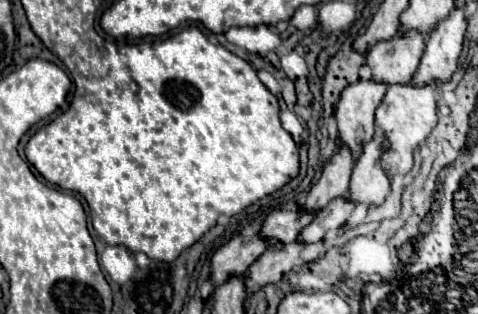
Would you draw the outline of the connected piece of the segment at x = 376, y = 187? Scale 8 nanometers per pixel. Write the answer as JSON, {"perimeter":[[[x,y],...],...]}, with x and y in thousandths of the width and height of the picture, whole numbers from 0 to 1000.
{"perimeter":[[[778,439],[770,452],[770,478],[745,516],[732,580],[728,637],[741,650],[795,656],[816,611],[816,580],[803,567],[803,541],[795,541],[795,452]]]}

